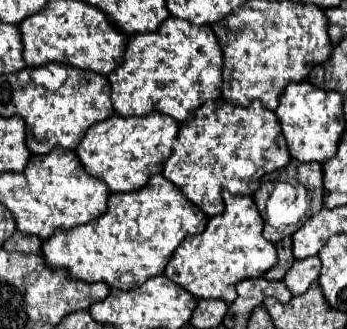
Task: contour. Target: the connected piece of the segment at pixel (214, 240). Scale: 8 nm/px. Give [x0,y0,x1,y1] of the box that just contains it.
[165,194,277,304]

